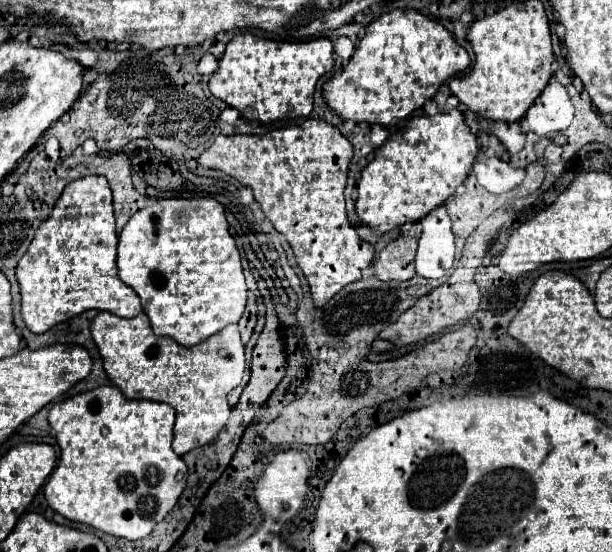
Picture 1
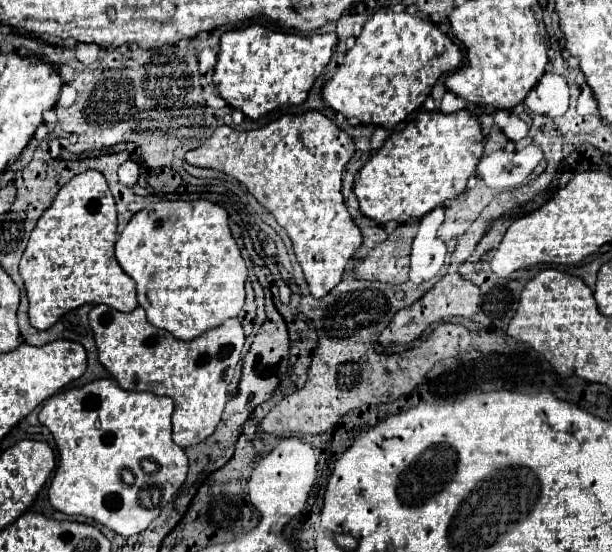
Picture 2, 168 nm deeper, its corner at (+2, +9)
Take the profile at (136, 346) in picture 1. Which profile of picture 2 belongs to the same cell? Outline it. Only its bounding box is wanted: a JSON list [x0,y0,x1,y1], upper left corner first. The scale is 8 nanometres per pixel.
[89,304,245,448]

